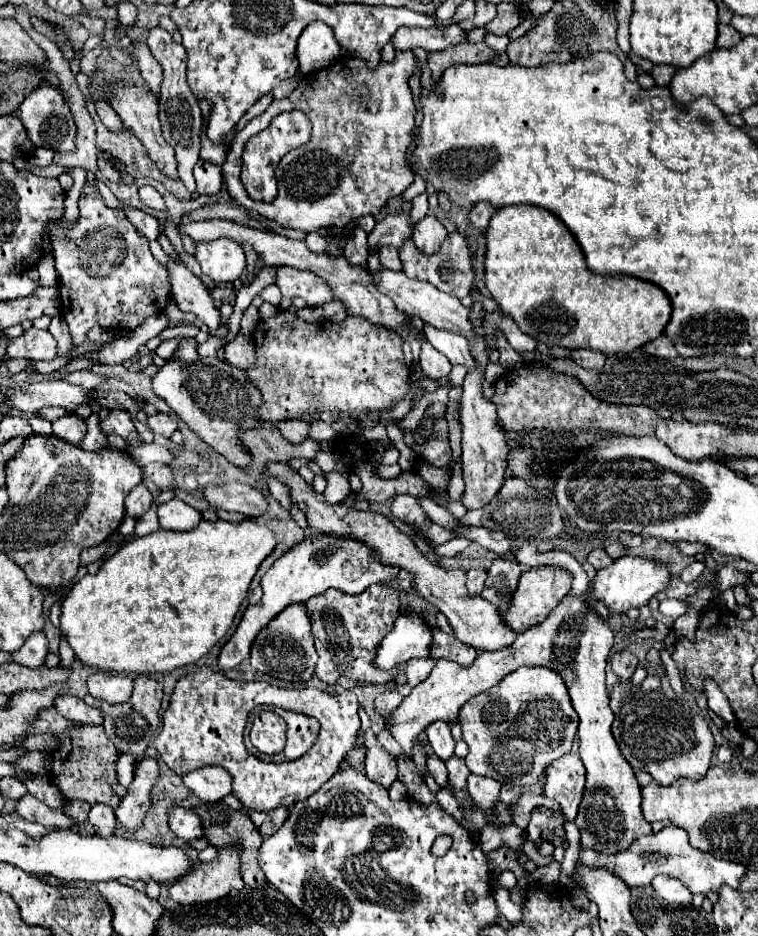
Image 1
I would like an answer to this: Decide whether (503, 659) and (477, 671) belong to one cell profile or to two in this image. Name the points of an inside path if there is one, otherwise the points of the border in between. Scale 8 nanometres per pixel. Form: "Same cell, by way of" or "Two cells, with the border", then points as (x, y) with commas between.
Same cell, by way of (494, 668)

